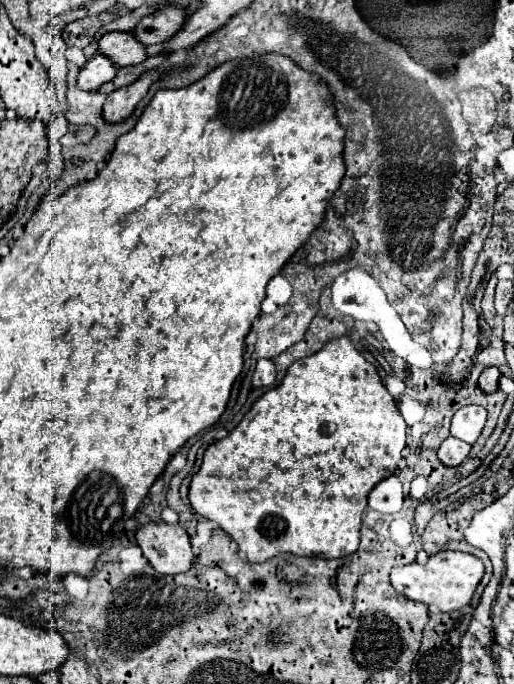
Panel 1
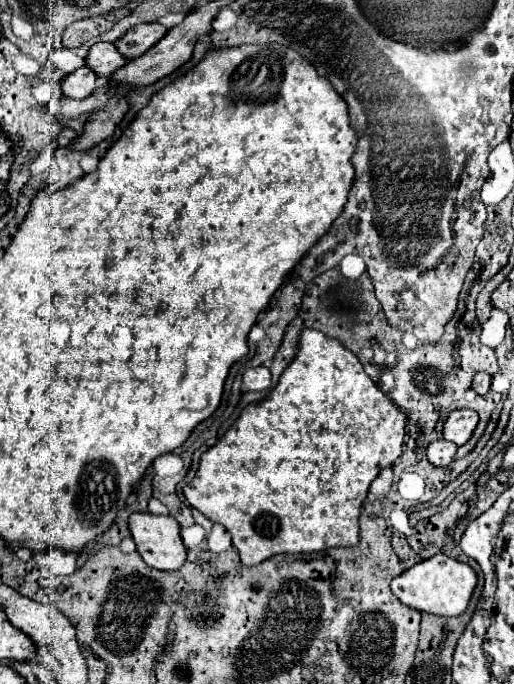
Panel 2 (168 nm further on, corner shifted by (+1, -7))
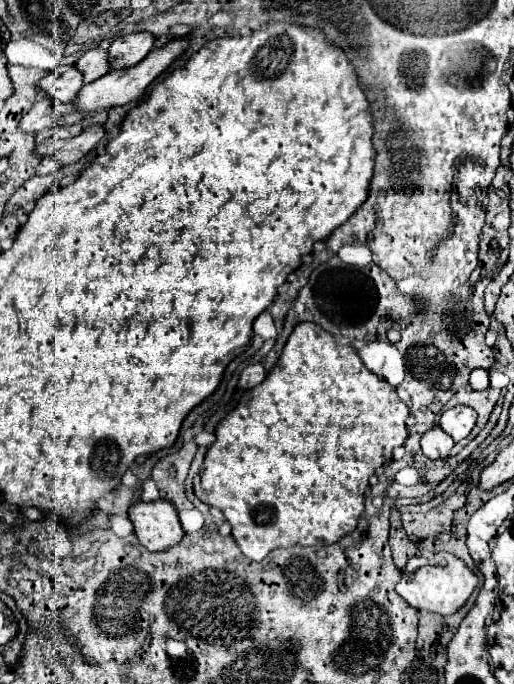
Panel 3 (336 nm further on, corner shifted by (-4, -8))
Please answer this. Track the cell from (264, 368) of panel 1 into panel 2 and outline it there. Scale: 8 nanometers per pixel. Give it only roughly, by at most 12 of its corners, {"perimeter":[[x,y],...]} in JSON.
{"perimeter":[[267,367],[247,369],[243,387],[247,391],[265,391],[271,387]]}

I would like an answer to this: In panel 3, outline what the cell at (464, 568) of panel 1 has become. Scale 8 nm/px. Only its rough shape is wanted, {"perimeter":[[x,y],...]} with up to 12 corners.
{"perimeter":[[448,552],[410,558],[396,592],[420,612],[454,614],[476,574]]}

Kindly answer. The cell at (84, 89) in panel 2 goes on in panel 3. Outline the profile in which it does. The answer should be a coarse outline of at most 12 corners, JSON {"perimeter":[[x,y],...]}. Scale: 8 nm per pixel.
{"perimeter":[[74,66],[38,80],[38,90],[68,104],[82,88],[82,74]]}

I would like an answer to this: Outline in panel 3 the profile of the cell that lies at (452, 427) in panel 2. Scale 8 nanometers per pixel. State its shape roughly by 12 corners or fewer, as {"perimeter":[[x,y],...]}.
{"perimeter":[[456,406],[440,416],[440,428],[456,442],[476,424],[476,412]]}

